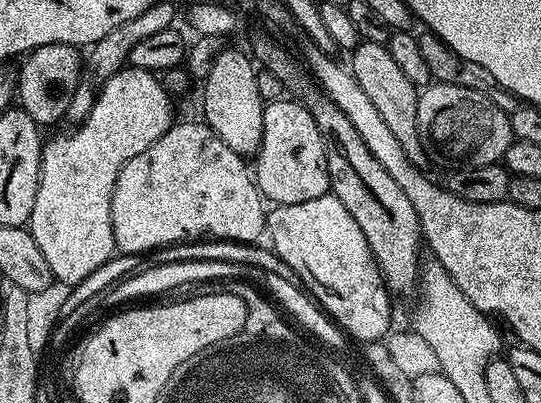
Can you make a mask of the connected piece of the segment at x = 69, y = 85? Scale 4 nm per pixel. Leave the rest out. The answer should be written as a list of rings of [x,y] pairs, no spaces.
[[[45,44],[22,59],[23,68],[17,72],[17,102],[40,127],[47,128],[54,122],[64,121],[69,100],[73,100],[73,92],[77,92],[77,84],[81,81],[82,74],[79,73],[85,70],[84,59],[82,62],[79,54],[74,46]]]

